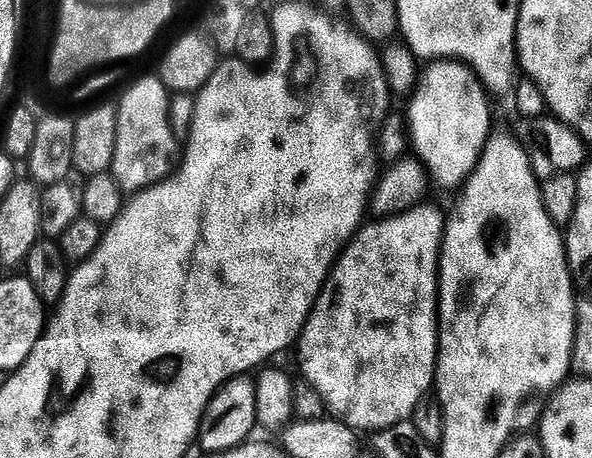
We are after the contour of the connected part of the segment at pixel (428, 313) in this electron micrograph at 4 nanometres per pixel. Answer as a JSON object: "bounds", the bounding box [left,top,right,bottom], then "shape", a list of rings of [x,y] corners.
{"bounds":[296,204,444,432],"shape":[[[419,204],[414,209],[397,214],[394,218],[383,218],[371,221],[363,225],[358,233],[350,239],[347,247],[342,252],[342,257],[334,264],[330,277],[318,293],[318,299],[314,310],[310,313],[310,319],[306,321],[306,327],[302,329],[302,337],[296,343],[296,350],[302,357],[302,370],[307,382],[324,396],[327,411],[337,421],[343,422],[355,432],[370,430],[377,432],[388,429],[390,426],[401,422],[409,422],[414,417],[414,410],[431,393],[436,382],[438,368],[438,260],[442,253],[442,236],[444,233],[444,214],[427,204]]]}

